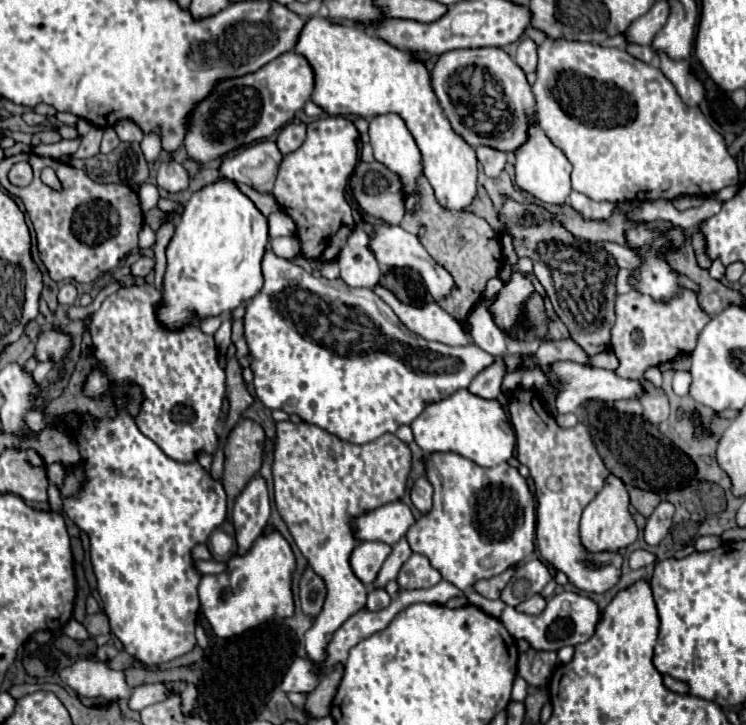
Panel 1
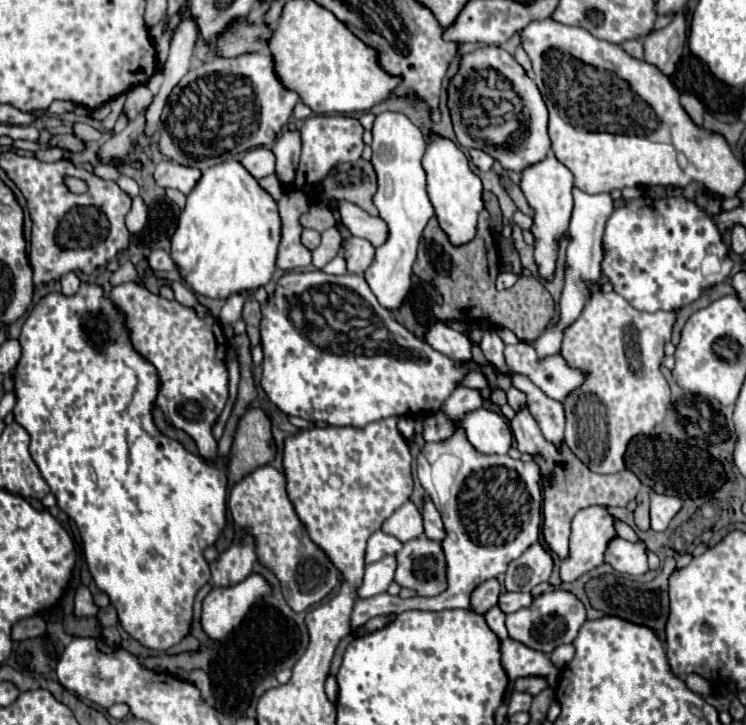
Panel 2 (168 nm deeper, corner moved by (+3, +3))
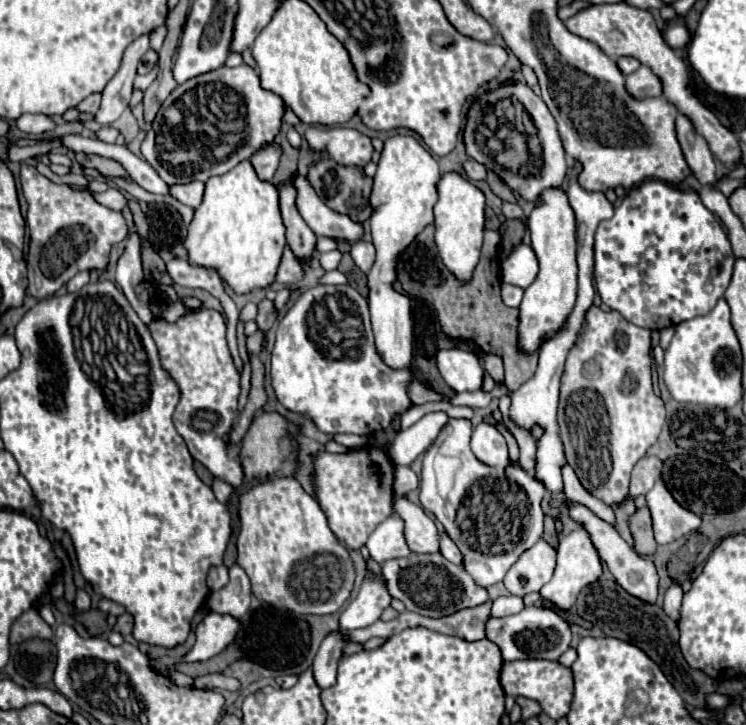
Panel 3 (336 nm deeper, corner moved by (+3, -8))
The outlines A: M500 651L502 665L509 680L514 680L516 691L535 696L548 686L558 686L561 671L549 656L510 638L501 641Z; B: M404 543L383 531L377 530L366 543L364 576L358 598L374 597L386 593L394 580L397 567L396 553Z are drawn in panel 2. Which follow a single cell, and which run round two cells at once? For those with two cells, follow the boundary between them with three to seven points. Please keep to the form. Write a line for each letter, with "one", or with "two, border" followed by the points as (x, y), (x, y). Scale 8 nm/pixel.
A: two, border (514, 680), (519, 676), (538, 674), (546, 679), (548, 685)
B: two, border (395, 555), (388, 554), (366, 566)

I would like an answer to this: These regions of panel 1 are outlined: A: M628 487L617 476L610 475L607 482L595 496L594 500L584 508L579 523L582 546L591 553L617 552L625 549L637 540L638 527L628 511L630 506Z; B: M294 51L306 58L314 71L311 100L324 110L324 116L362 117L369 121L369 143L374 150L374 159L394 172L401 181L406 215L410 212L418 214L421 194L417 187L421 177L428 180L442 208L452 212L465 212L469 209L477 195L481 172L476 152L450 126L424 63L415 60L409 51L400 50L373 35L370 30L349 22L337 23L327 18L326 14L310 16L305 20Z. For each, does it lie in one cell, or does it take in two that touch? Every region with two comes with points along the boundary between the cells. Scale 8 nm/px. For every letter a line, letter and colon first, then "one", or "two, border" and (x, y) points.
A: one
B: two, border (368, 120), (375, 115), (389, 112), (395, 112), (401, 117), (419, 149), (423, 176)

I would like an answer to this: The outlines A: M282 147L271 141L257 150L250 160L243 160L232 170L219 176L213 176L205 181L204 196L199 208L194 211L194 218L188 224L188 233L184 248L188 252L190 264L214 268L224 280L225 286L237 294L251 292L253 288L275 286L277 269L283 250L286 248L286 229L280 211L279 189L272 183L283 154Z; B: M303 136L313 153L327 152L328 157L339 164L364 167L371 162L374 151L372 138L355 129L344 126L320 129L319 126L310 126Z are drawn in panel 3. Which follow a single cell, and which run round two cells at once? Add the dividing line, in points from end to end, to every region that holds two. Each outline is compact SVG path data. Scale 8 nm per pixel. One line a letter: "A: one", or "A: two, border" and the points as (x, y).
A: two, border (250, 160), (254, 171), (261, 178), (271, 181)
B: one

